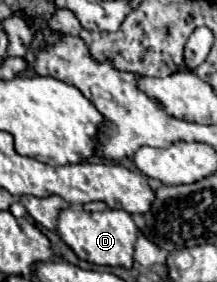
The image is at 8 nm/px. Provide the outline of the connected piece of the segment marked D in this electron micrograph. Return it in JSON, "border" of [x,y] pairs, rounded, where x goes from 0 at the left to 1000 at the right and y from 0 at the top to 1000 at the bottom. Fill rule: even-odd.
{"border":[[[300,738],[272,752],[263,823],[281,851],[346,887],[373,922],[456,936],[456,943],[613,943],[613,872],[631,851],[631,801],[576,745],[475,745],[475,752],[392,752]]]}

